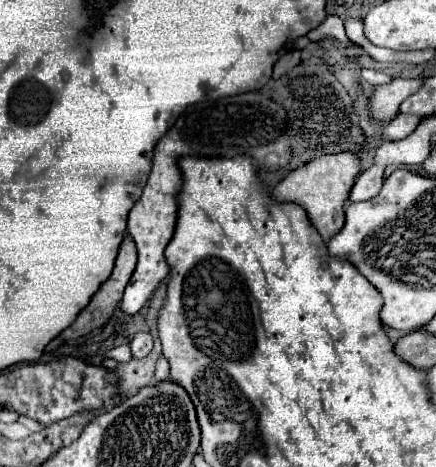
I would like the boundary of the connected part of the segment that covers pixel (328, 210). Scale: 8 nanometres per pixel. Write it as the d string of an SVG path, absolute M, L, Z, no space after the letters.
M337 153L337 155L325 155L319 159L313 159L297 169L293 169L275 189L273 189L273 199L283 199L283 201L295 201L305 207L313 227L323 235L325 241L331 239L331 235L339 233L345 215L343 215L343 205L349 199L351 187L359 173L363 171L361 167L361 157L357 153Z

